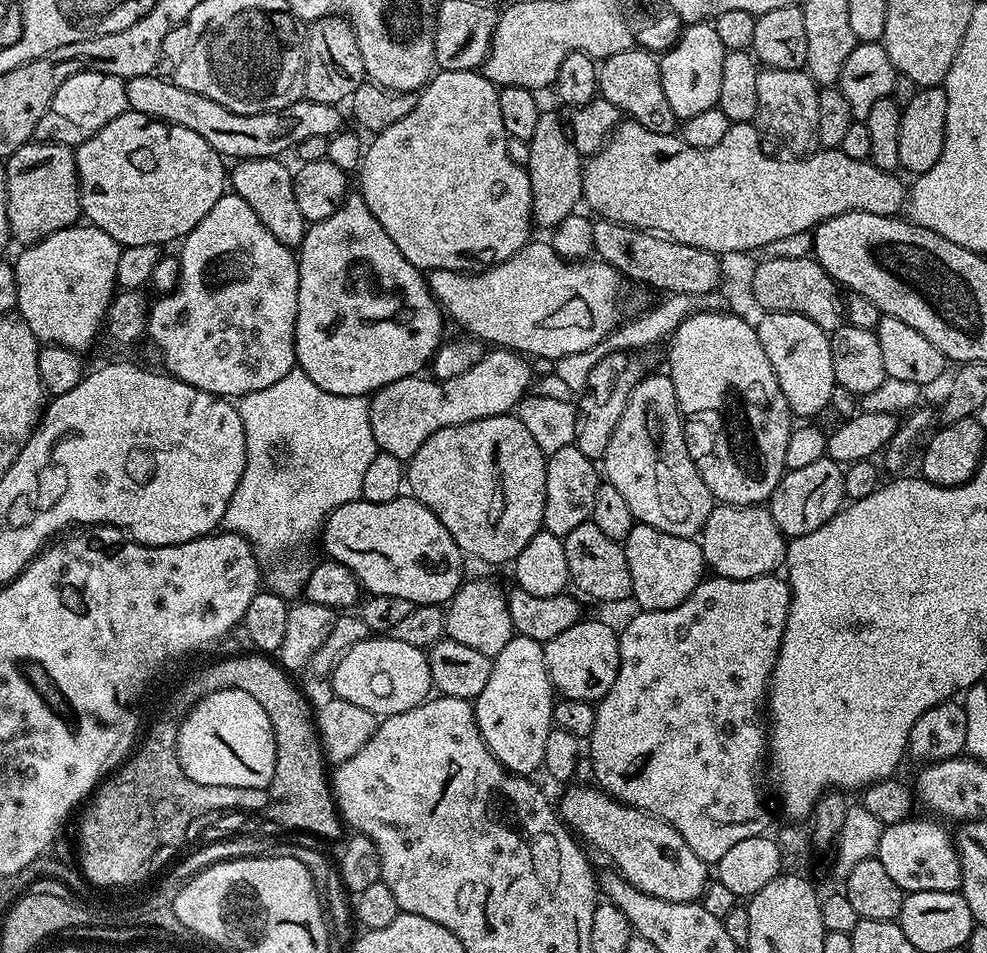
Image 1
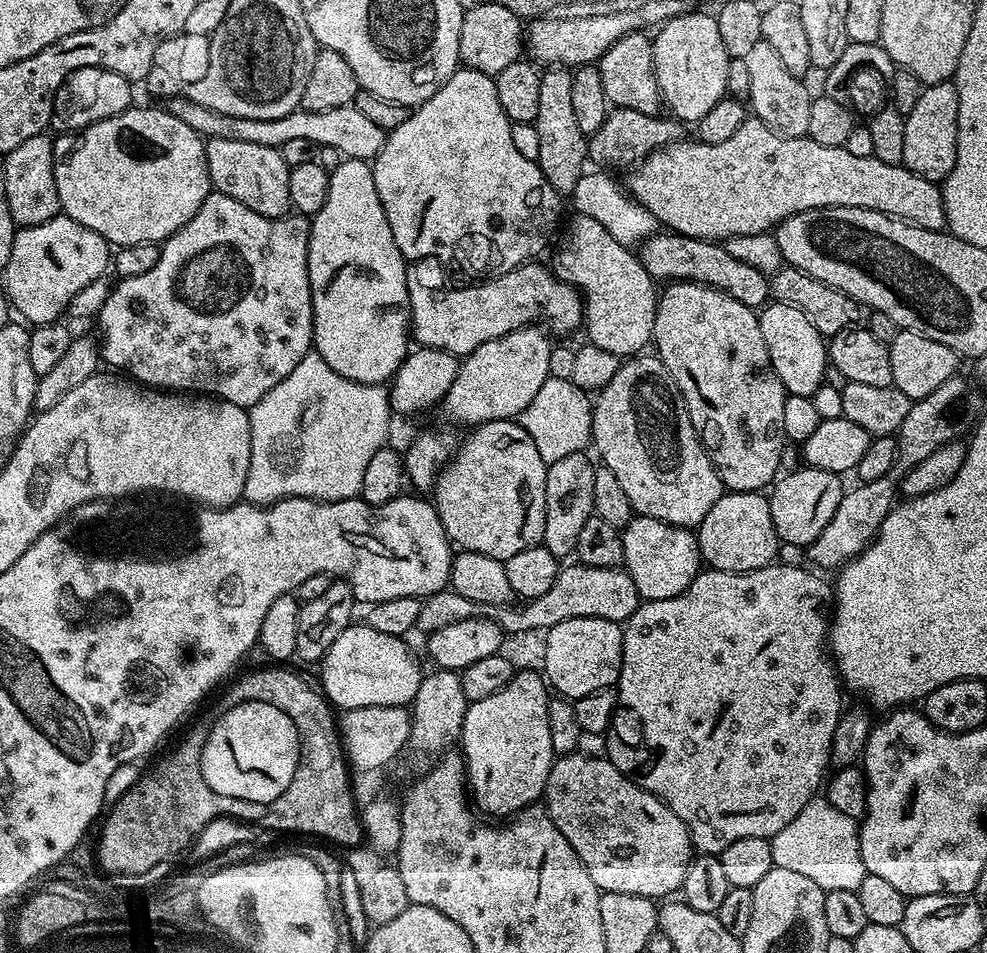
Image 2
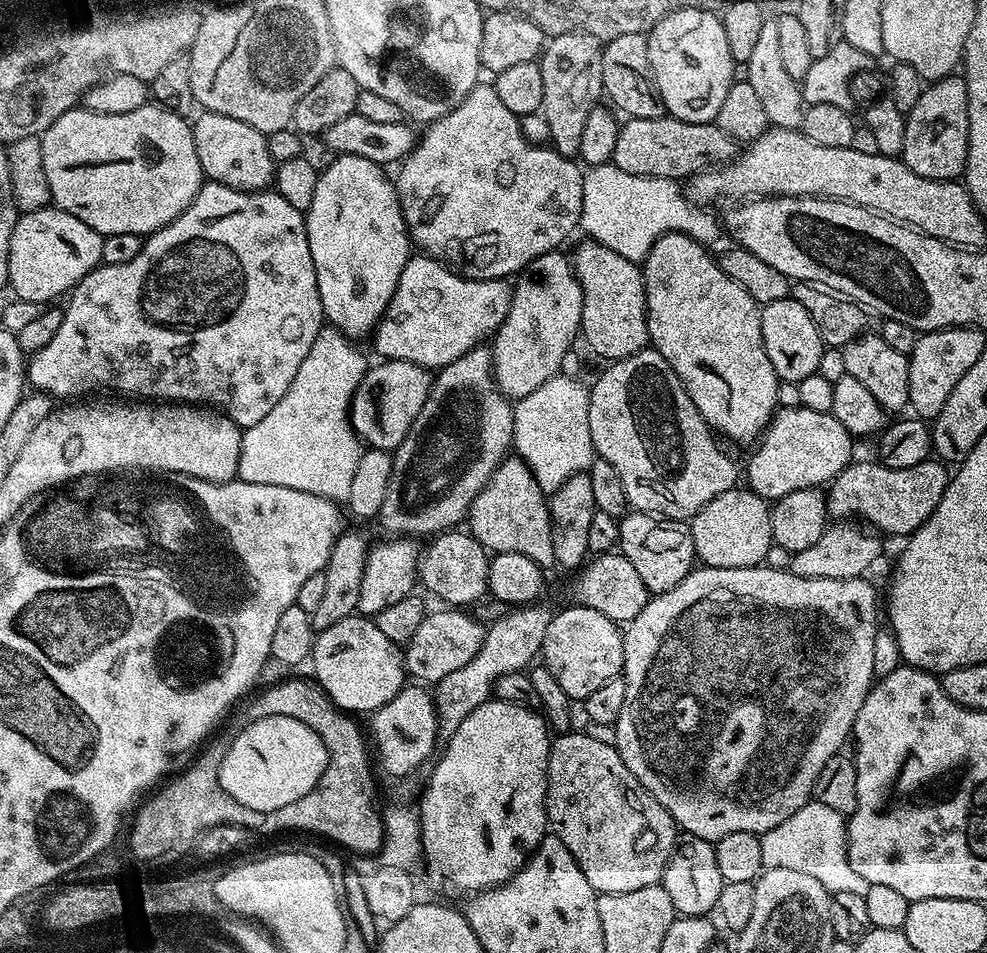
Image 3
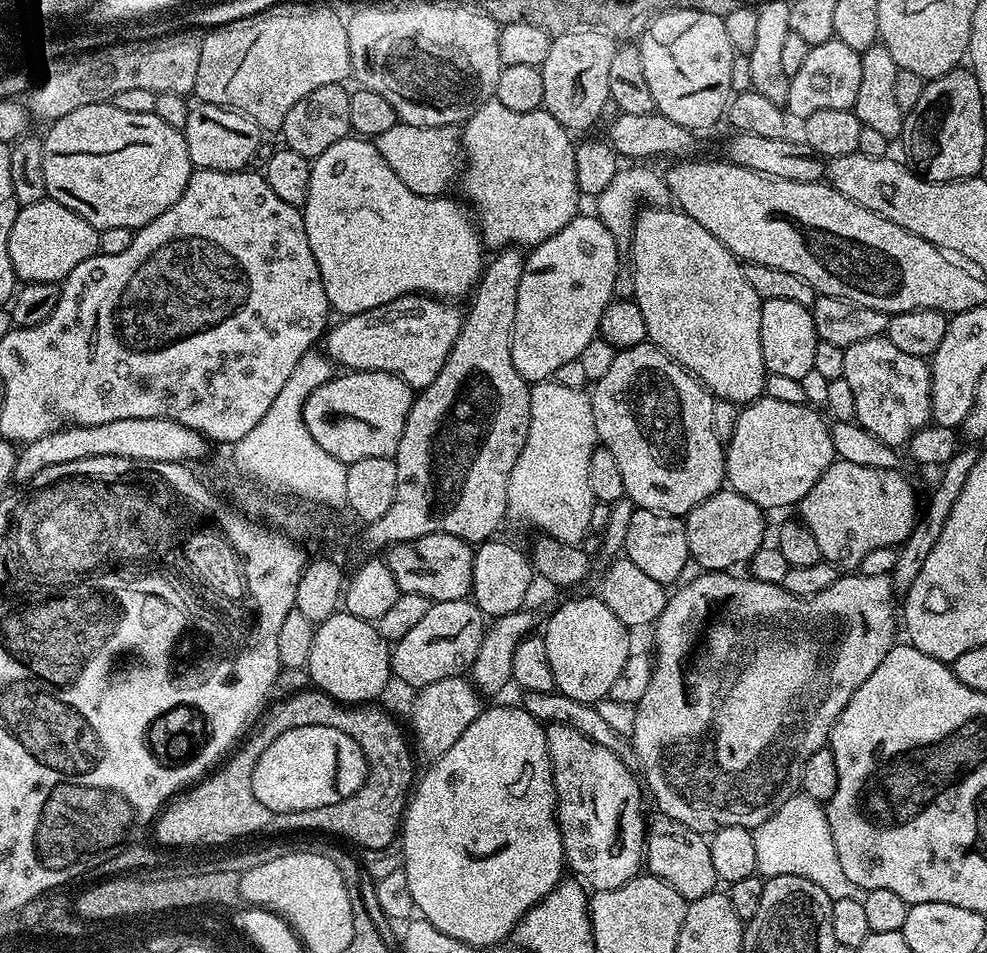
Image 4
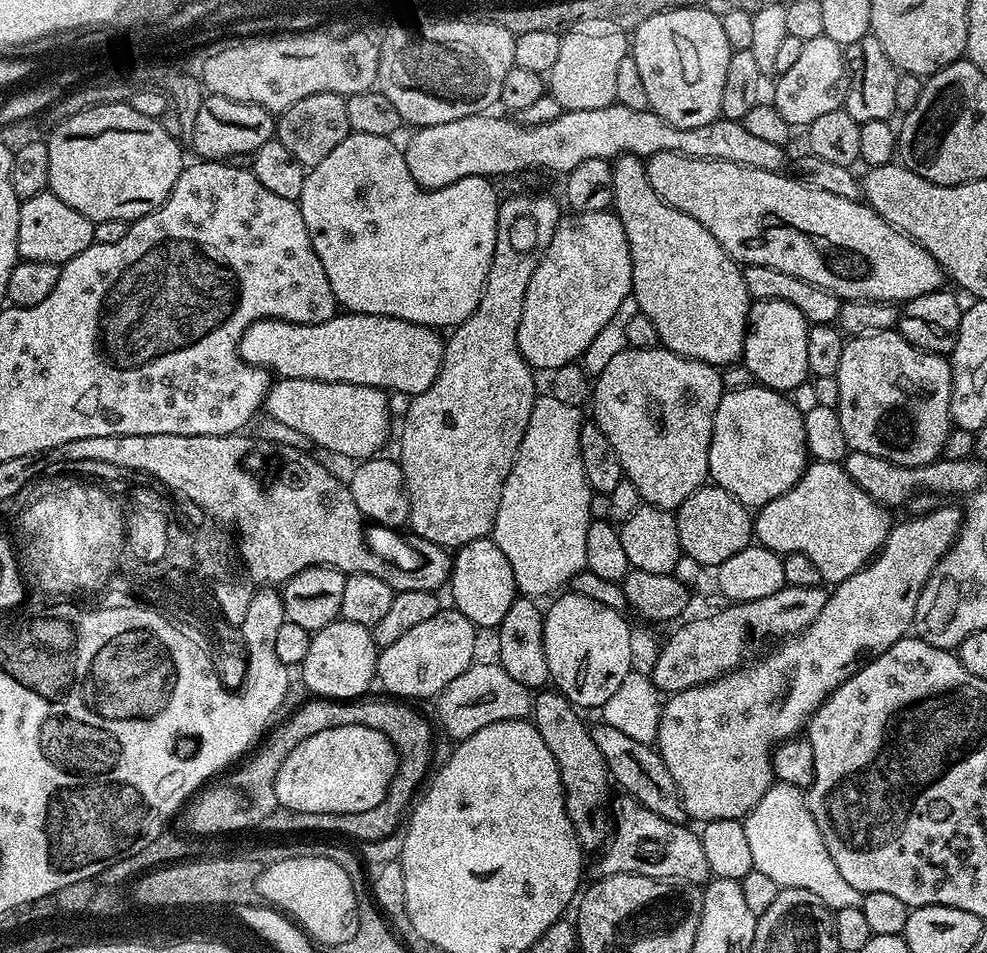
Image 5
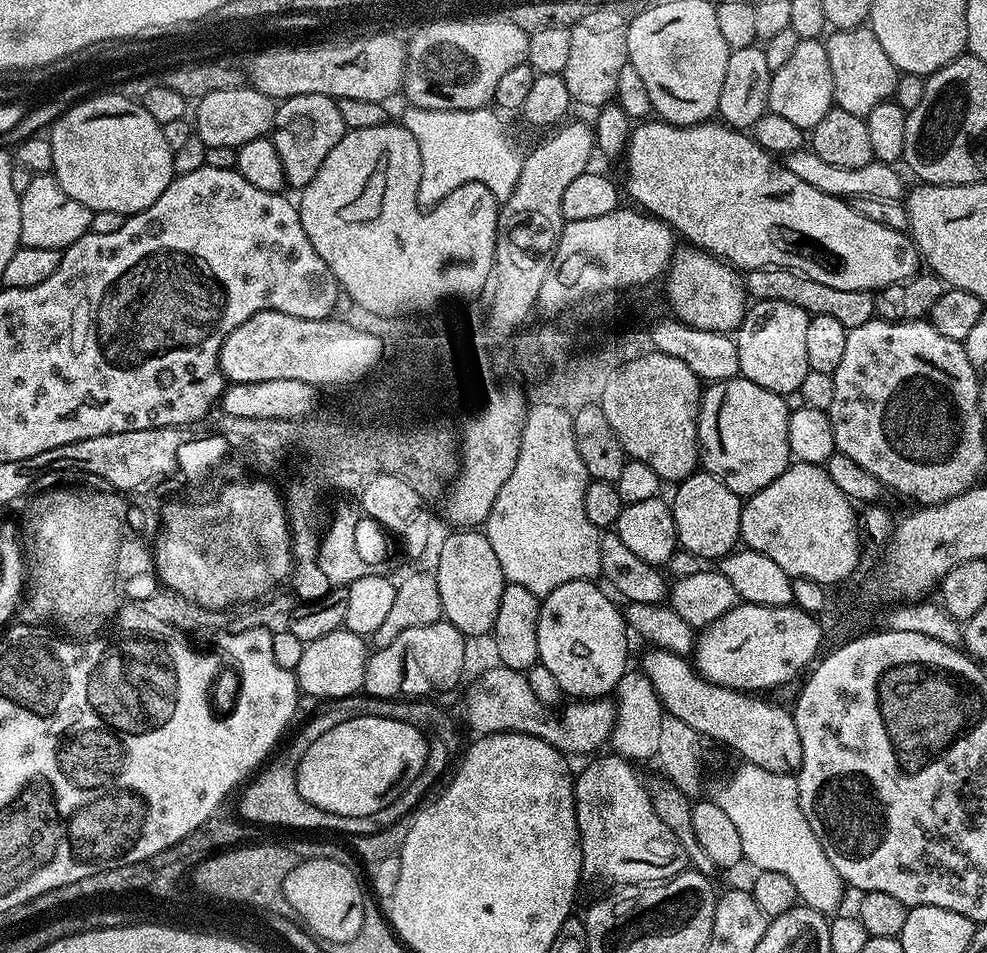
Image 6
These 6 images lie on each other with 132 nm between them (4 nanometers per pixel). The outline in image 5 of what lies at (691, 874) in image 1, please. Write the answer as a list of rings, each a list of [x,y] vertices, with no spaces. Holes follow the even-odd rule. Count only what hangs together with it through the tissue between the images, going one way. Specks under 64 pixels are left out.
[[[540,690],[533,699],[530,720],[535,724],[538,734],[542,734],[542,742],[550,746],[550,754],[554,754],[554,762],[558,766],[564,787],[566,810],[580,847],[585,853],[592,854],[592,851],[595,853],[603,849],[610,836],[610,775],[589,725],[584,725],[584,720],[579,715],[583,716],[561,692]]]

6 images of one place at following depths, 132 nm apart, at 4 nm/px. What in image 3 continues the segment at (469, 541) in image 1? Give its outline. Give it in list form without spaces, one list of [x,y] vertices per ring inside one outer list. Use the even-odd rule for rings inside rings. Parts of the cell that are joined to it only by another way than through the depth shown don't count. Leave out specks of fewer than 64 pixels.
[[[515,454],[509,455],[497,466],[492,477],[486,482],[486,486],[478,494],[478,498],[474,498],[466,517],[466,524],[472,537],[483,548],[487,548],[489,553],[526,554],[526,558],[534,558],[534,562],[538,562],[540,568],[551,570],[557,567],[552,545],[552,514],[549,501],[546,499],[546,493],[538,486],[532,471]]]

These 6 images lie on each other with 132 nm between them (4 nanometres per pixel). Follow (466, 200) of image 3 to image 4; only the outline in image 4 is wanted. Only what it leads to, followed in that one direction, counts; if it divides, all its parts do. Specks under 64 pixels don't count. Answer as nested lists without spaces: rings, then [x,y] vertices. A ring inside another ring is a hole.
[[[493,98],[469,118],[462,128],[462,156],[466,161],[462,168],[462,180],[464,176],[467,203],[478,221],[483,243],[489,249],[503,250],[509,245],[531,249],[558,234],[566,222],[578,215],[579,208],[576,207],[582,203],[582,197],[574,170],[575,153],[576,144],[568,129],[562,127],[558,118],[544,111],[543,107],[519,112],[502,106],[502,102]]]

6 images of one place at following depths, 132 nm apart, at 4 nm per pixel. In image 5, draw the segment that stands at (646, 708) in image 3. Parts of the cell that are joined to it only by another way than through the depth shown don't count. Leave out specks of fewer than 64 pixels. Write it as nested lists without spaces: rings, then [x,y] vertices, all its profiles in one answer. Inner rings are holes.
[[[937,506],[932,512],[924,516],[912,516],[901,522],[893,523],[891,530],[883,548],[864,565],[860,571],[854,573],[850,578],[846,578],[841,584],[835,585],[828,593],[828,601],[822,608],[822,612],[818,614],[808,628],[796,635],[790,635],[781,639],[780,644],[773,650],[769,656],[764,656],[761,660],[745,663],[743,666],[734,669],[733,672],[727,672],[724,676],[719,676],[716,680],[712,680],[708,684],[699,684],[693,688],[687,688],[681,692],[673,692],[663,701],[660,710],[660,721],[657,724],[657,734],[654,741],[654,747],[659,752],[662,762],[665,763],[667,770],[674,780],[674,786],[677,787],[677,793],[680,796],[680,804],[684,807],[687,815],[693,820],[699,822],[707,822],[709,820],[740,820],[747,816],[750,809],[758,803],[762,798],[762,794],[766,794],[766,790],[774,782],[772,774],[772,750],[780,743],[781,740],[790,740],[797,735],[796,732],[805,727],[811,720],[813,714],[818,710],[818,706],[822,706],[822,702],[826,697],[835,690],[839,684],[846,682],[846,678],[850,678],[856,671],[858,665],[865,658],[880,656],[886,650],[890,650],[890,646],[894,646],[899,640],[905,639],[913,631],[916,622],[916,611],[918,610],[918,598],[922,594],[922,590],[926,586],[926,582],[932,577],[932,572],[938,566],[938,562],[942,557],[952,549],[952,544],[956,537],[960,535],[960,526],[962,523],[962,512],[958,507],[943,508]]]

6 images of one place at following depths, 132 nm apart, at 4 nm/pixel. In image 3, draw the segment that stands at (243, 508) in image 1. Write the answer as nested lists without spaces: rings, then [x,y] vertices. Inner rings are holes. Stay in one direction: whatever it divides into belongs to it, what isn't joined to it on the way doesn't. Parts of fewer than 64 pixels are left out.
[[[321,328],[310,354],[302,358],[290,390],[282,394],[282,402],[254,426],[243,429],[239,479],[262,482],[270,486],[290,486],[328,500],[347,501],[354,470],[362,451],[362,441],[352,428],[352,399],[368,372],[367,360],[353,341],[337,328]]]

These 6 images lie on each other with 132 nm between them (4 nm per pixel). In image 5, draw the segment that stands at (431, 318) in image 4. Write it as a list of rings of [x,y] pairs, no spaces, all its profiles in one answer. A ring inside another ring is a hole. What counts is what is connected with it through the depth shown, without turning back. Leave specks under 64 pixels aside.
[[[361,312],[337,314],[331,316],[326,322],[318,322],[317,324],[291,324],[285,320],[259,320],[250,325],[242,334],[242,338],[240,339],[240,357],[242,357],[247,364],[252,364],[255,368],[267,368],[269,373],[275,374],[277,377],[286,380],[321,380],[322,382],[361,384],[362,386],[383,388],[392,394],[395,392],[404,392],[405,395],[411,398],[418,394],[422,394],[432,385],[434,378],[438,378],[438,370],[440,369],[440,363],[444,357],[445,346],[445,341],[442,339],[442,336],[440,340],[440,336],[441,333],[437,331],[437,329],[427,328],[421,324],[406,322],[398,318],[390,318],[389,316],[371,316],[370,314],[362,314]]]

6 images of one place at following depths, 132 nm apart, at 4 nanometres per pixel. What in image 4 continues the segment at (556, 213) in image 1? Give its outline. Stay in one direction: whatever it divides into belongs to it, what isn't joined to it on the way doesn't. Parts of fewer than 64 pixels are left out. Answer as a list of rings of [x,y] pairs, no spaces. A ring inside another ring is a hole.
[[[567,32],[553,39],[544,63],[539,65],[542,74],[543,109],[549,112],[569,133],[584,132],[600,120],[604,107],[609,107],[610,58],[614,58],[617,41],[597,32]]]

